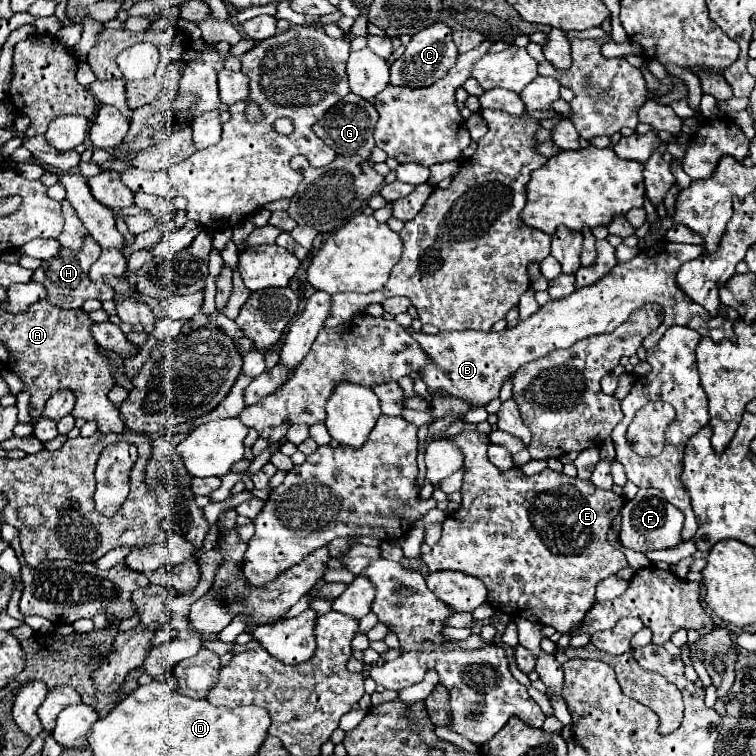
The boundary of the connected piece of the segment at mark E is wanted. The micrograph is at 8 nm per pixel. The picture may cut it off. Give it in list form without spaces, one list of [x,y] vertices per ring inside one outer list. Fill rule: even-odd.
[[[467,431],[451,441],[465,453],[467,473],[463,475],[461,487],[463,503],[443,521],[443,533],[433,551],[423,555],[429,571],[461,571],[477,577],[487,587],[487,603],[495,611],[501,611],[511,619],[523,617],[551,625],[559,633],[567,633],[573,625],[583,621],[585,611],[595,603],[597,583],[627,567],[625,555],[607,543],[607,531],[625,499],[613,491],[593,487],[591,481],[567,477],[551,469],[543,469],[531,477],[523,475],[519,467],[499,471],[487,459],[487,435]]]

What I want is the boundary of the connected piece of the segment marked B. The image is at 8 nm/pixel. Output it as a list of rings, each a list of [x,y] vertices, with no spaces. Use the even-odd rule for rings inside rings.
[[[661,243],[653,245],[649,249],[643,249],[631,261],[617,263],[601,281],[593,283],[591,287],[581,287],[565,299],[557,299],[557,301],[551,299],[531,317],[499,333],[439,331],[437,335],[427,335],[423,331],[417,333],[413,327],[409,327],[407,331],[429,357],[429,365],[425,365],[425,369],[419,369],[421,379],[425,381],[427,391],[431,395],[457,397],[467,401],[471,407],[485,407],[489,401],[499,397],[499,389],[503,387],[503,381],[509,379],[521,365],[535,361],[555,349],[567,349],[579,339],[615,331],[637,307],[643,307],[645,303],[661,303],[665,313],[669,315],[669,325],[661,325],[659,329],[655,329],[651,335],[645,337],[643,341],[645,349],[651,349],[653,345],[657,345],[665,329],[673,325],[685,325],[703,337],[711,337],[713,341],[721,341],[723,337],[733,339],[735,311],[731,319],[709,317],[709,313],[701,305],[687,299],[675,283],[675,273],[679,271],[679,267],[685,261],[697,259],[701,253],[703,253],[701,245],[669,243],[669,251]]]

